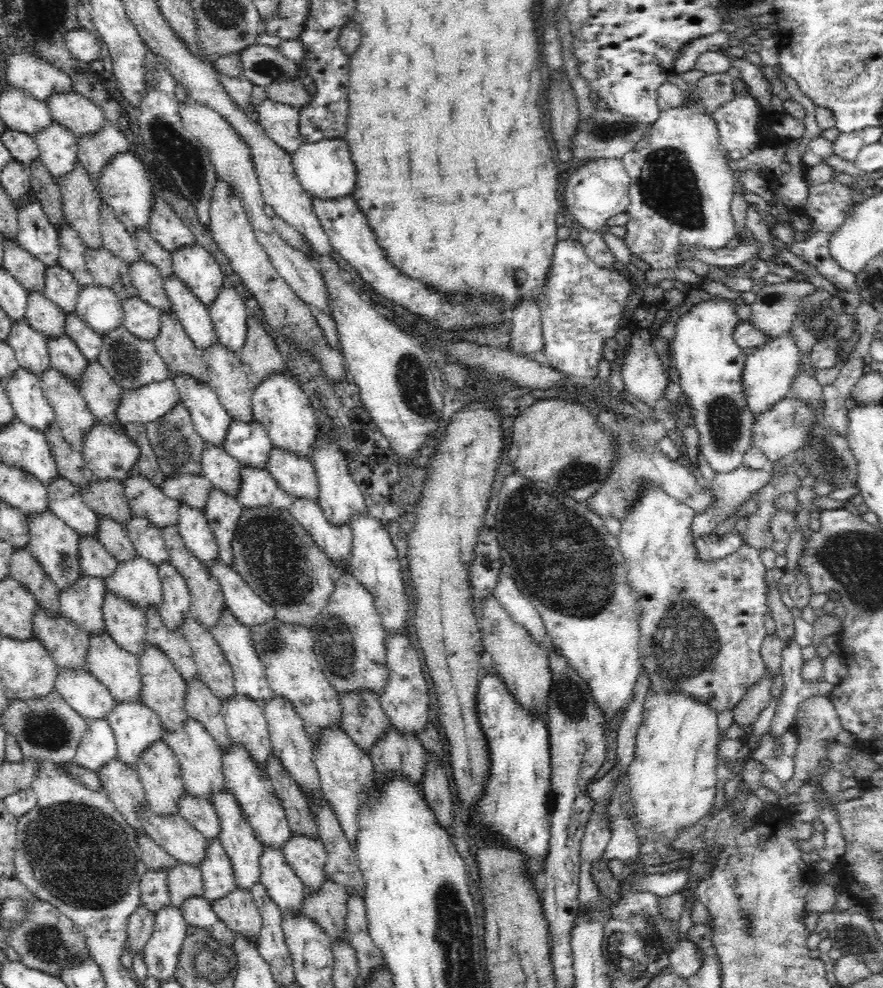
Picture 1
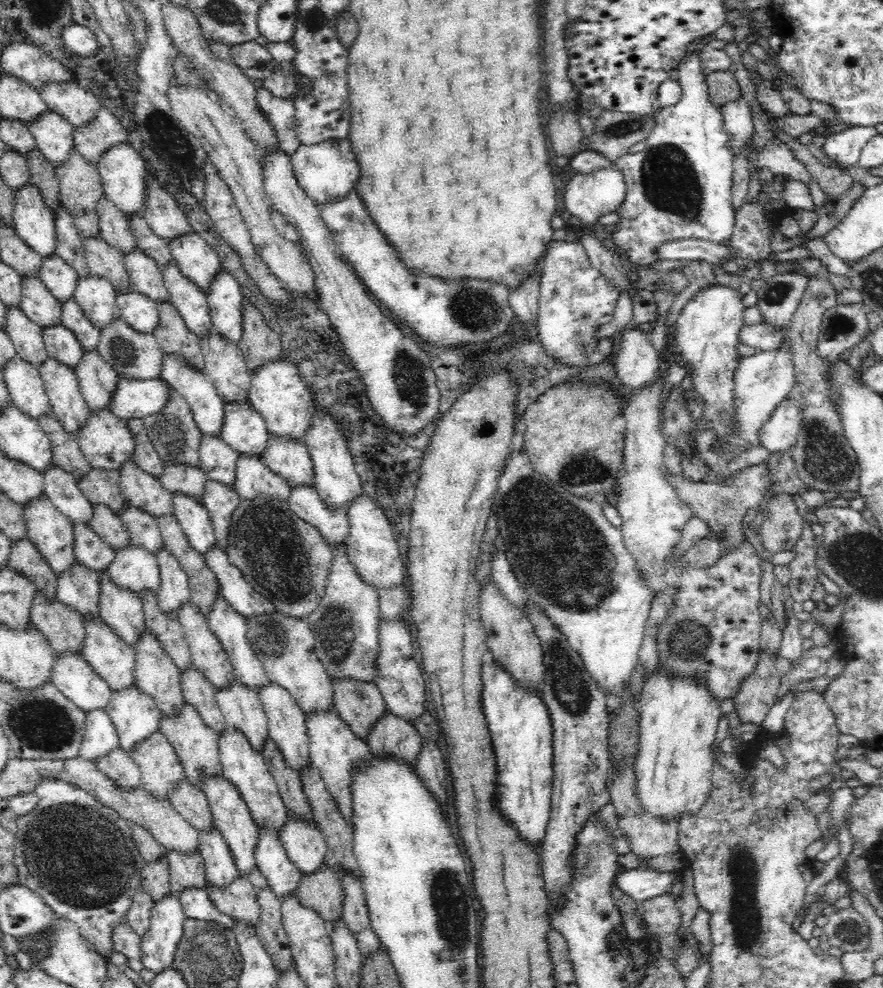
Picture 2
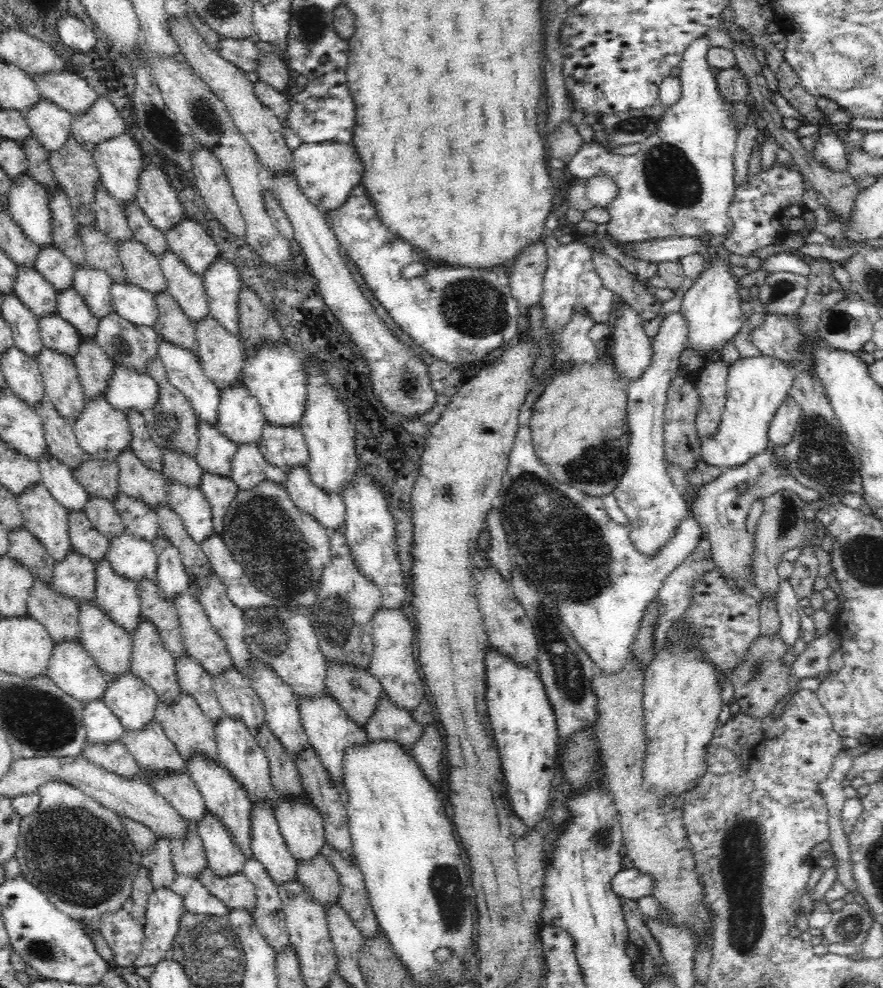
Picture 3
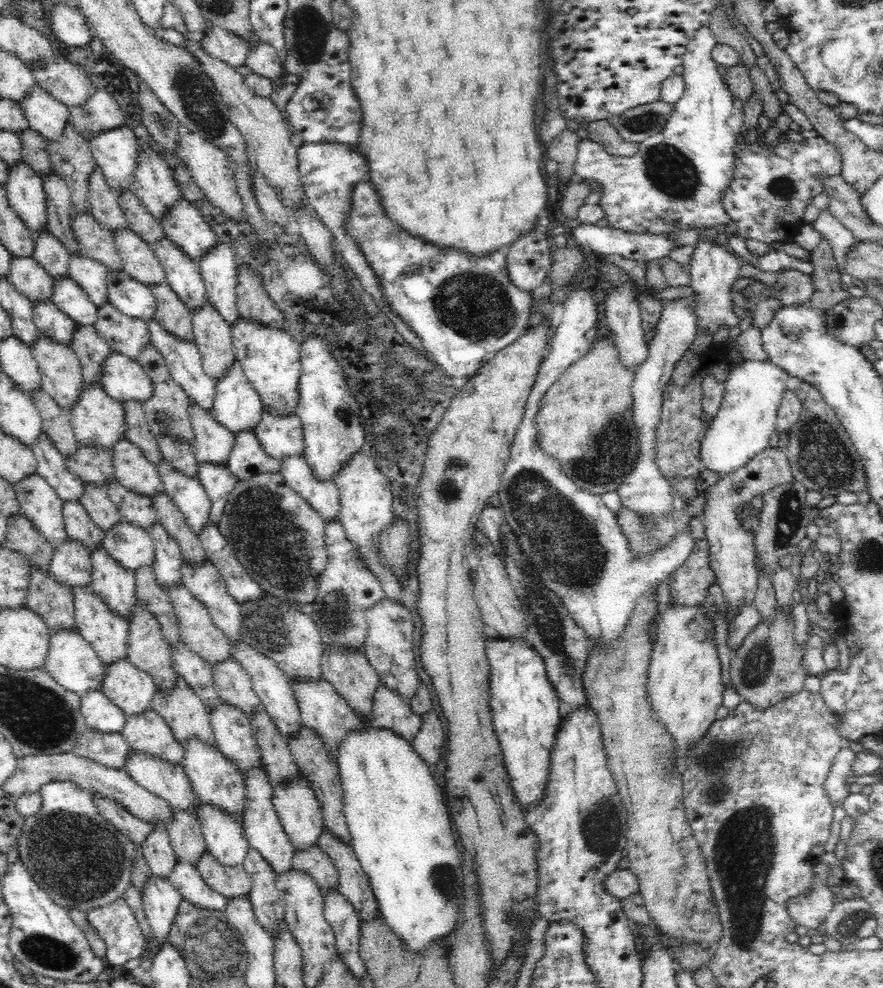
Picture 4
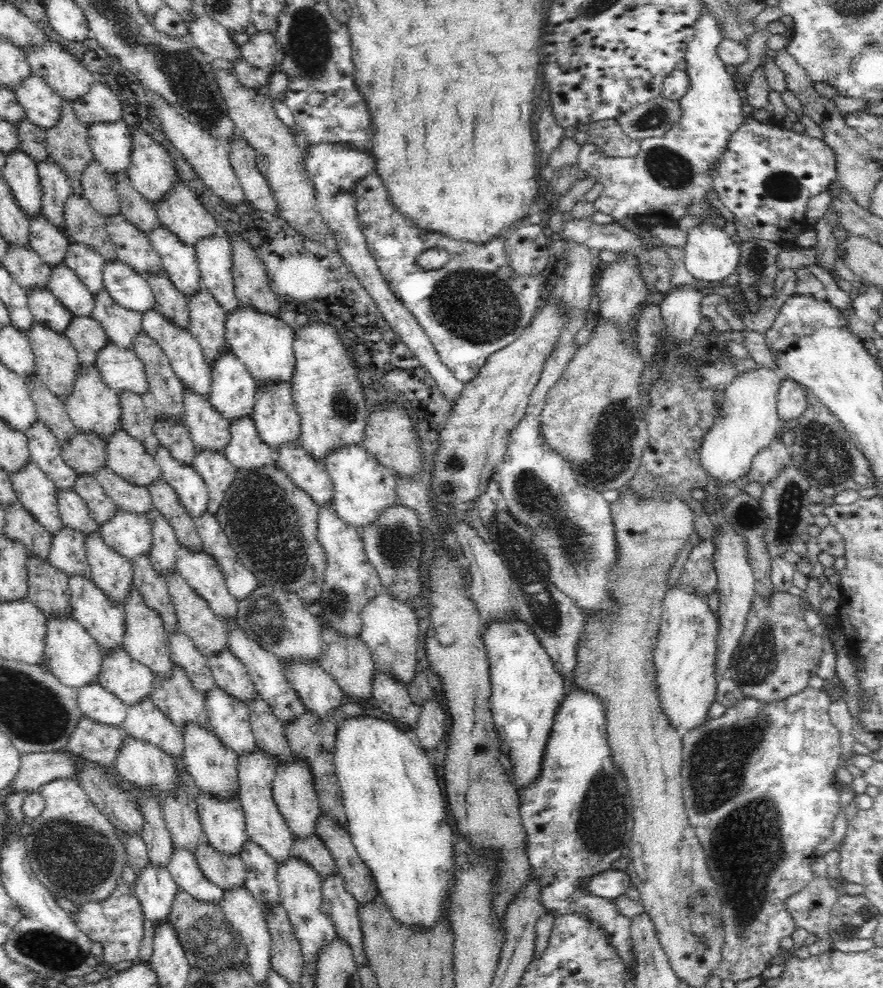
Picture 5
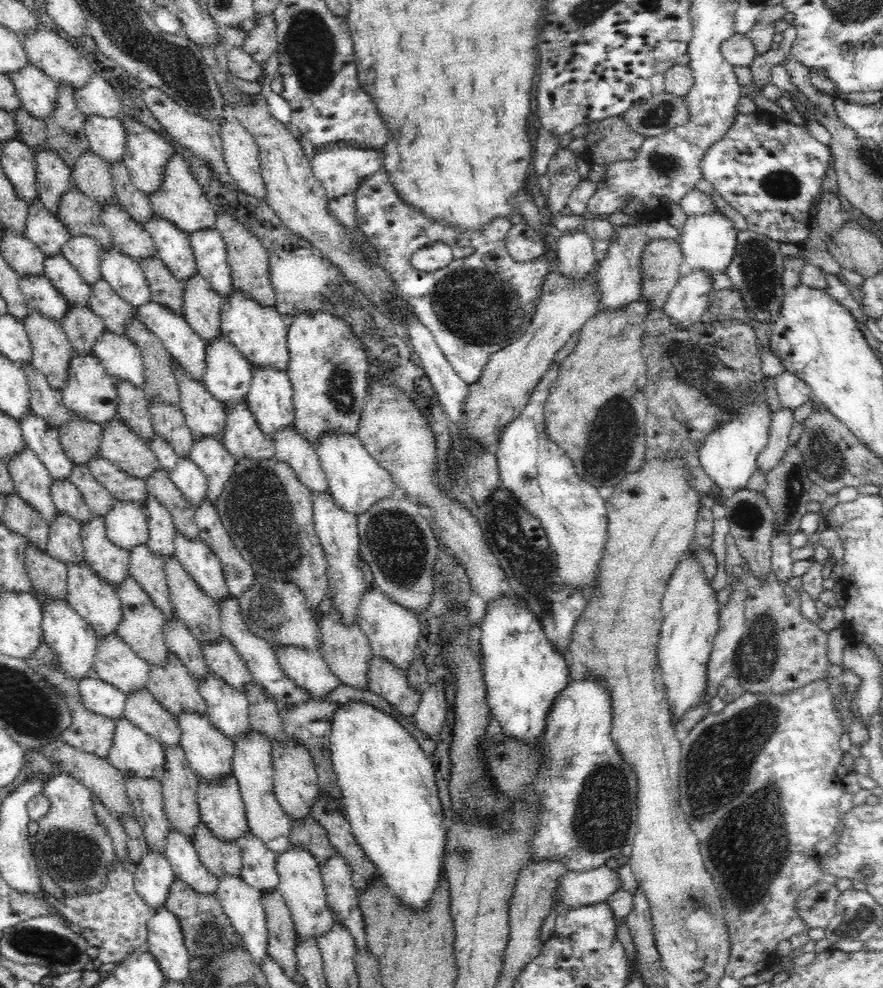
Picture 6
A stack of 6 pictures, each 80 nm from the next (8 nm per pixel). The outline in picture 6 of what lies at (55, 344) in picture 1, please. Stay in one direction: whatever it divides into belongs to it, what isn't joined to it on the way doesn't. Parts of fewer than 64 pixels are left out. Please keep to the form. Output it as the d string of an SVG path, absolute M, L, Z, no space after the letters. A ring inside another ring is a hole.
M45 273L19 277L19 287L30 309L62 322L61 318L68 308L68 301L62 297Z

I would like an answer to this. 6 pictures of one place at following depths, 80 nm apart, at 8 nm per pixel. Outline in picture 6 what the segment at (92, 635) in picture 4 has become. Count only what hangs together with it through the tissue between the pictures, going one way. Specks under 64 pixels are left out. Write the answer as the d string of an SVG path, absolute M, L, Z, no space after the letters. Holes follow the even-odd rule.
M86 560L78 564L67 564L67 588L69 606L72 606L73 610L76 610L78 615L92 626L96 637L104 638L110 633L117 632L121 619L121 601L117 590L105 578L96 575Z

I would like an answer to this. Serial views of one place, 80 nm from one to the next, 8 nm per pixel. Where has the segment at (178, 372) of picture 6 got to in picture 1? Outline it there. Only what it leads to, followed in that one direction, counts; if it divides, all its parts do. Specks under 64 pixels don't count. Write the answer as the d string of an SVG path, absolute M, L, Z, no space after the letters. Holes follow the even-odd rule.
M207 445L201 456L202 475L212 483L212 486L220 488L224 493L236 497L240 488L241 464L228 454L223 445Z

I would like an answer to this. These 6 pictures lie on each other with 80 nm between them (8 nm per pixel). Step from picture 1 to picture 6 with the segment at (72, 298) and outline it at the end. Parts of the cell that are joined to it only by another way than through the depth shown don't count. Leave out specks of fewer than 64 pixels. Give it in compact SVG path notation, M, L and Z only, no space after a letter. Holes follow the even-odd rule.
M39 199L28 207L23 234L42 250L45 257L60 253L62 245L71 237L66 225L56 214L46 211Z

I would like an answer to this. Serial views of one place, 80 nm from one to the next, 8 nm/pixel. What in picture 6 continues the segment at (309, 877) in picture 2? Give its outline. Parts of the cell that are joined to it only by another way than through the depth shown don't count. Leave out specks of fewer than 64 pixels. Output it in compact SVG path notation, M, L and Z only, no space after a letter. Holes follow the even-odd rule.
M312 814L306 815L303 821L292 821L290 844L308 849L316 856L320 866L333 855L333 846L328 839L328 831L312 817Z

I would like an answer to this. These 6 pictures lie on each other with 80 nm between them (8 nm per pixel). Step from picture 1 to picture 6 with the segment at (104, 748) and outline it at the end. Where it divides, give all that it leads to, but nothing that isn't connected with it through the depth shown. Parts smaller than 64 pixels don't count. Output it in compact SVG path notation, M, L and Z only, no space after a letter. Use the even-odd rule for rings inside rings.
M94 673L79 681L79 693L84 706L96 714L114 721L124 715L126 694Z

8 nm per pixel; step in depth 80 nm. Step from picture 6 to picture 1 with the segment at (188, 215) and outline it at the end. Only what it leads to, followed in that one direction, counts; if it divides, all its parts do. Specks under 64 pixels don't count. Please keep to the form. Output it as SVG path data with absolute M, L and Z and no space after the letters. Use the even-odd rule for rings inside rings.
M196 241L171 252L173 272L209 307L223 285L222 271L214 256Z

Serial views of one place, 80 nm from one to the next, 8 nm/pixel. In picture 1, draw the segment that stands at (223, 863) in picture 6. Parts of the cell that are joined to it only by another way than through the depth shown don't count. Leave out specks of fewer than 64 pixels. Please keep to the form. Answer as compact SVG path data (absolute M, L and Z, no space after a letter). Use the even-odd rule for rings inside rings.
M236 885L232 892L211 905L218 918L224 921L224 925L228 925L232 933L244 935L257 944L262 917L251 890L244 890Z

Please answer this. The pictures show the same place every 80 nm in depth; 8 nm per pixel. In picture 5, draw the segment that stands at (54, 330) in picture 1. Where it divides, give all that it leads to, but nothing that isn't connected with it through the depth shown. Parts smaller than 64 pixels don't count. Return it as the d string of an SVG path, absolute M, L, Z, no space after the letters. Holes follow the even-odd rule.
M9 244L1 264L8 269L14 280L22 285L26 292L36 287L48 289L46 286L51 268L42 261L42 257L29 244Z

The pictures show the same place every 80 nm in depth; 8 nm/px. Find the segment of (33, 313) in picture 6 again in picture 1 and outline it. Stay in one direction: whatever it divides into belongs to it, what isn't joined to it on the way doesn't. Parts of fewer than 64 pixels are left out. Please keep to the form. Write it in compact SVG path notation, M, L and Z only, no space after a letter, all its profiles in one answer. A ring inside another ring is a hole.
M54 367L41 374L41 385L55 414L57 427L72 449L81 452L85 434L97 423L74 381Z

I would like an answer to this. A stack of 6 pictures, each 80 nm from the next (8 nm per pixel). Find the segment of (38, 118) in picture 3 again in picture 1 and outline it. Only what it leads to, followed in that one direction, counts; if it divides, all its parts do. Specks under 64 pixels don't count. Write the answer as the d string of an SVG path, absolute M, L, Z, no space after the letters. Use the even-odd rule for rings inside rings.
M52 122L46 130L33 137L40 154L39 159L53 176L55 182L60 182L78 161L77 138L64 126Z

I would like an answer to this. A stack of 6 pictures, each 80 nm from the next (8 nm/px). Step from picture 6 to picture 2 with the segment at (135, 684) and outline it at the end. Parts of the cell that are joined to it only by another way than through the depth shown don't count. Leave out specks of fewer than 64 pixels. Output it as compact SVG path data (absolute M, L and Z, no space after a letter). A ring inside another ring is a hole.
M136 685L112 691L106 713L116 725L119 747L128 755L136 743L142 742L159 728L161 717L156 701Z

